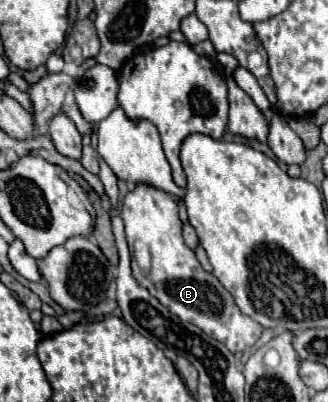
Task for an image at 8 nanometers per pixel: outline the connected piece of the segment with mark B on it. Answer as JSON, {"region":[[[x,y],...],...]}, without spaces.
{"region":[[[145,182],[135,184],[135,188],[123,198],[121,218],[131,252],[133,278],[139,286],[149,290],[149,294],[167,306],[171,314],[199,326],[205,334],[211,334],[211,338],[225,344],[233,354],[245,352],[259,340],[263,326],[241,314],[233,296],[213,274],[201,268],[195,252],[185,246],[181,236],[179,202],[175,196]]]}

